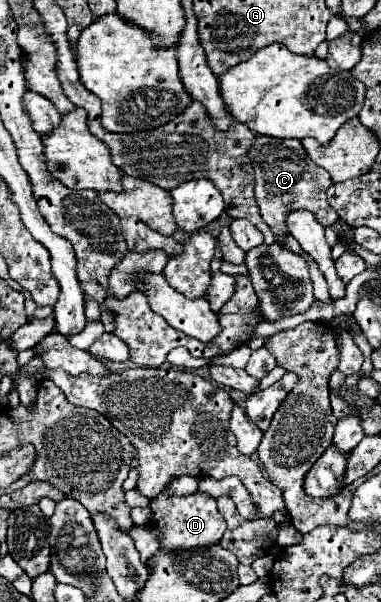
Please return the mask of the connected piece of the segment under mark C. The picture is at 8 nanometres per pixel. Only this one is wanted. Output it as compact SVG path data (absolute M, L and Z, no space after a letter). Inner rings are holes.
M259 135L251 149L251 161L255 169L255 197L261 209L261 217L271 227L279 245L285 245L285 237L289 235L285 219L291 211L311 211L323 227L335 225L339 221L339 215L335 213L335 209L331 209L327 201L327 189L333 185L333 181L325 169L313 165L301 141Z

